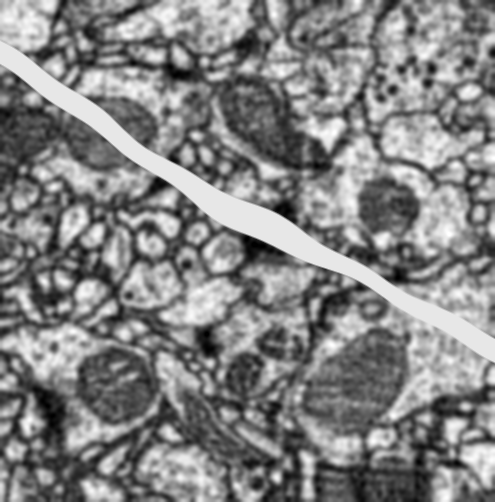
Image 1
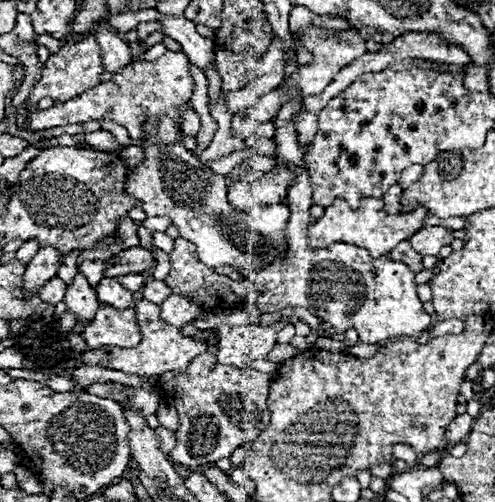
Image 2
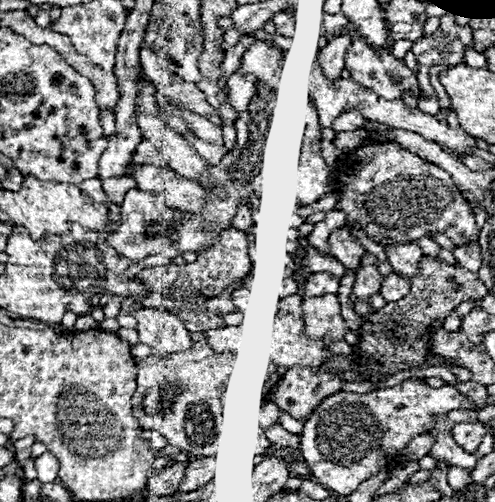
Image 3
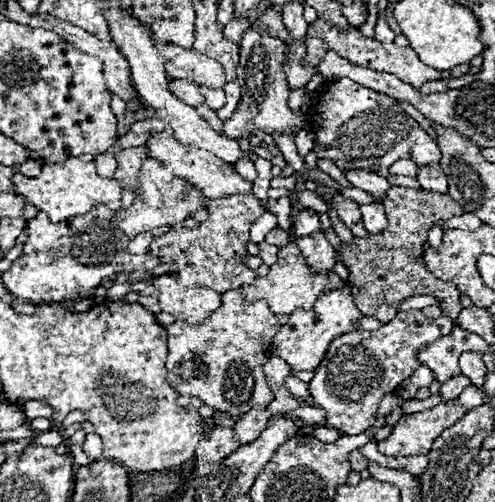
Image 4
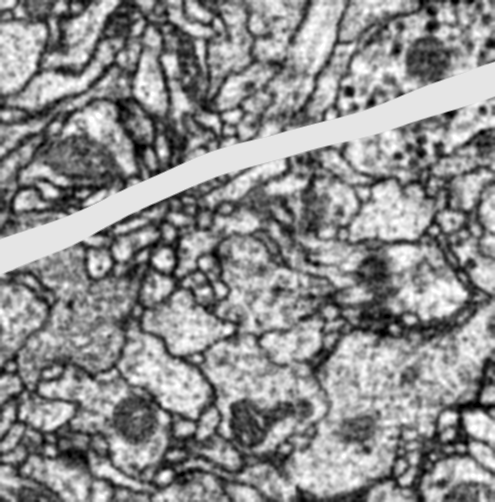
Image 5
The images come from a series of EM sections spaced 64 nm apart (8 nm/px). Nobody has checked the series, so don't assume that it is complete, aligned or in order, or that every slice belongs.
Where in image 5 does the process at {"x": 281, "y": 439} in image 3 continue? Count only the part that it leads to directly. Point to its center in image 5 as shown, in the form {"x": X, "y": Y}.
{"x": 185, "y": 428}

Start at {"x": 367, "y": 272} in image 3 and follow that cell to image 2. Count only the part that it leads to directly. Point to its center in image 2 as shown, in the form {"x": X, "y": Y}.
{"x": 82, "y": 301}

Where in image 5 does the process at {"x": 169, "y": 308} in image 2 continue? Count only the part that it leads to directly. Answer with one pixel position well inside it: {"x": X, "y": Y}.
{"x": 205, "y": 294}

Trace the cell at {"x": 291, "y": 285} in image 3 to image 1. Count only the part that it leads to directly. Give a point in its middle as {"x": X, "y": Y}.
{"x": 197, "y": 233}

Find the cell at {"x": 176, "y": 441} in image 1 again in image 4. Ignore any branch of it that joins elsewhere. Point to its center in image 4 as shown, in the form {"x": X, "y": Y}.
{"x": 324, "y": 434}

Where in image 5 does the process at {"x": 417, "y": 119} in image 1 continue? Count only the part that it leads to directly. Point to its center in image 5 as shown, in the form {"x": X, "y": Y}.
{"x": 395, "y": 213}

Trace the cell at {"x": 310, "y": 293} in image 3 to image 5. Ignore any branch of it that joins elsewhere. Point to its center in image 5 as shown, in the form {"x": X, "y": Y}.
{"x": 163, "y": 258}

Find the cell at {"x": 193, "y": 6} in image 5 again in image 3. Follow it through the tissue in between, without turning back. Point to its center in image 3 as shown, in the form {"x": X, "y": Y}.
{"x": 264, "y": 62}

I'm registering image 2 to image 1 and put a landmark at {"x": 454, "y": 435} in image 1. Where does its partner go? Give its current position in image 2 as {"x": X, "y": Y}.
{"x": 417, "y": 490}

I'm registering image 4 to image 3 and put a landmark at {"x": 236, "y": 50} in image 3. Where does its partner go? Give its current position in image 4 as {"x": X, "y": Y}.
{"x": 224, "y": 6}

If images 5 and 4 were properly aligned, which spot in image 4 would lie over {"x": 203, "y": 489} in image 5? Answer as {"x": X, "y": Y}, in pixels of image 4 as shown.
{"x": 288, "y": 452}

